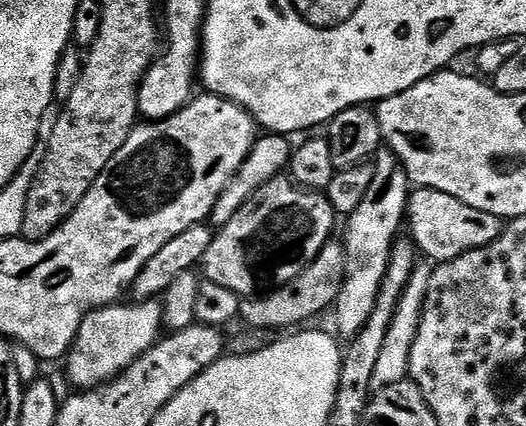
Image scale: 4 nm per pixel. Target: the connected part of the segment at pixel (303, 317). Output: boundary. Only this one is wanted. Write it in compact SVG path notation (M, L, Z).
M330 239L328 244L319 250L317 257L301 271L291 282L277 288L267 296L245 298L241 301L240 319L246 320L251 326L259 328L292 329L294 326L305 326L312 316L325 312L336 305L339 290L345 277L345 245L340 239Z

